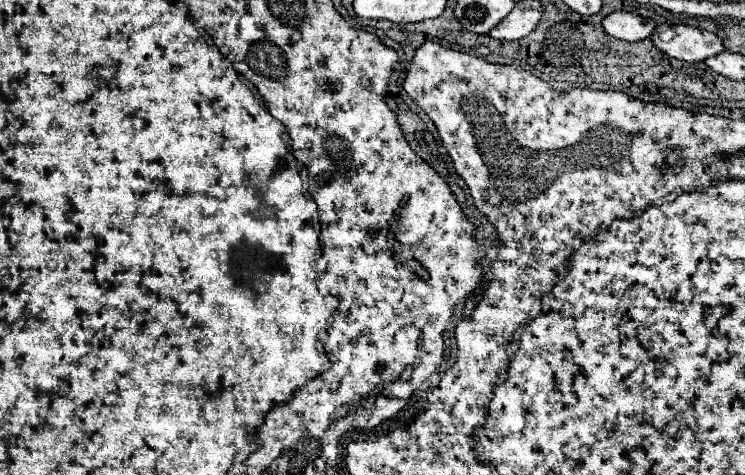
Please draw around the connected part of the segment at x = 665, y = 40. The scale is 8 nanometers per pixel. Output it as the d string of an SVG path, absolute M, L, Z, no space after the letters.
M660 24L652 32L650 40L664 54L684 60L684 62L702 62L708 56L716 56L724 52L722 40L708 30L700 30L694 26L670 26Z

